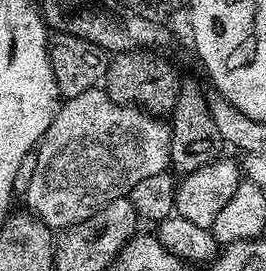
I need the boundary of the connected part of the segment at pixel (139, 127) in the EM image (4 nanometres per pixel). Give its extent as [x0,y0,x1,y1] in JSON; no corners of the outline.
[30,89,171,229]

